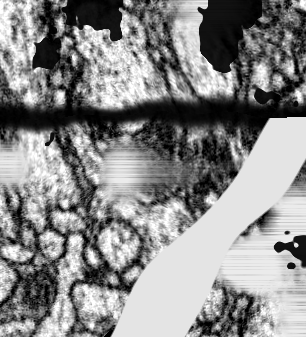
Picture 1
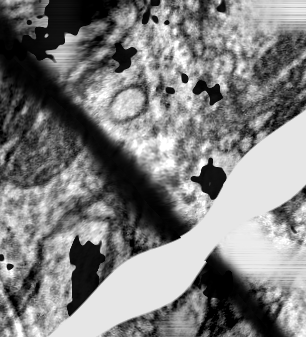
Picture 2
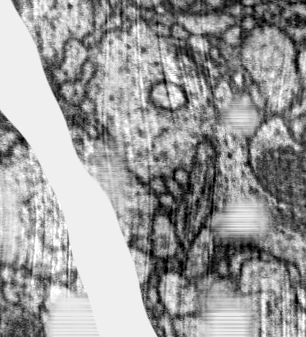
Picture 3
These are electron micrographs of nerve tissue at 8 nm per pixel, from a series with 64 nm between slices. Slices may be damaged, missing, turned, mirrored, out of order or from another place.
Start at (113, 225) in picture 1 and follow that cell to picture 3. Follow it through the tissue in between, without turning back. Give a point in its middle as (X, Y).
(178, 297)

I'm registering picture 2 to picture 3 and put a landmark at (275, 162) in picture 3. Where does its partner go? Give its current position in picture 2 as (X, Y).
(58, 132)

